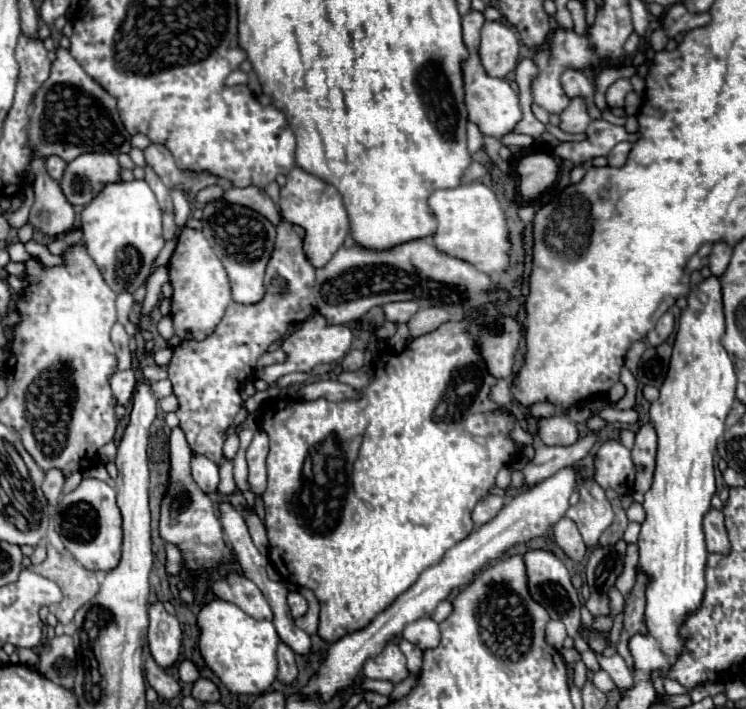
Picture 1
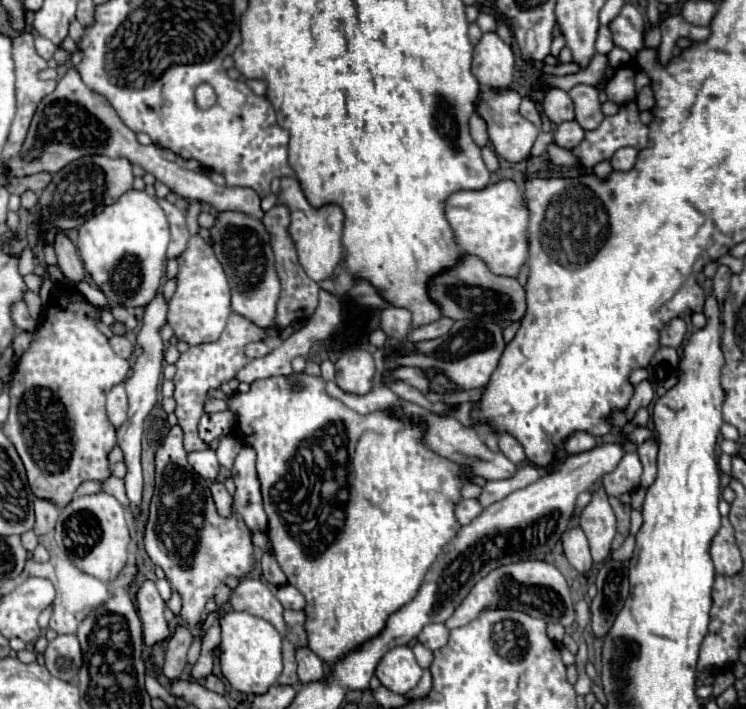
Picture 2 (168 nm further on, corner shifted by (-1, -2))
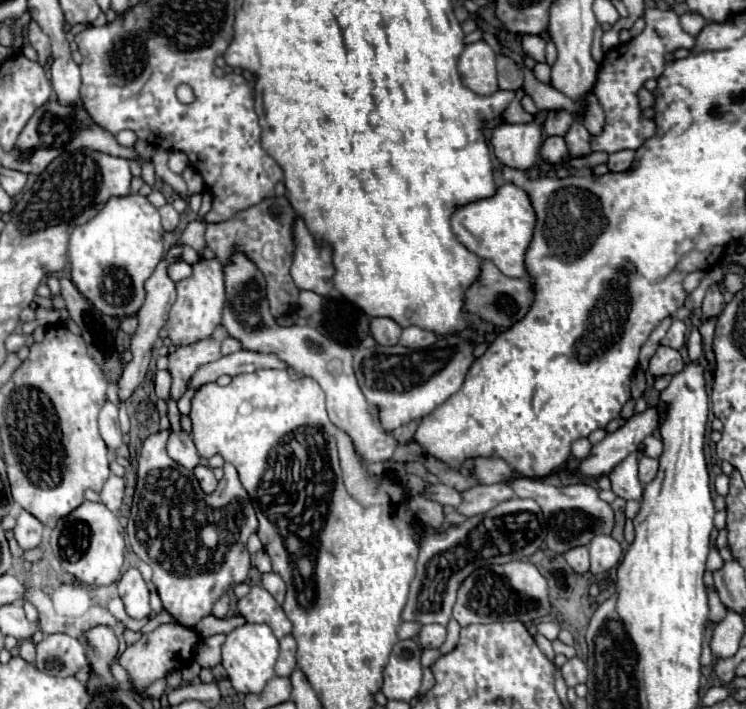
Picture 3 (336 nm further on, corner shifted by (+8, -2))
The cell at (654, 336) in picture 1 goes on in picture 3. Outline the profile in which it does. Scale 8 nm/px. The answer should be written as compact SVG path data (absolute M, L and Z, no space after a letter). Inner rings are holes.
M674 319L674 323L670 325L666 337L662 339L662 345L668 345L668 347L672 347L672 349L680 349L680 347L684 345L684 341L686 341L686 331L688 331L688 329L686 329L684 321Z

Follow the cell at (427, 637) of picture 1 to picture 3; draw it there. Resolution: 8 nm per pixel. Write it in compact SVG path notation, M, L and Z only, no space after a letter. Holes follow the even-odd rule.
M424 625L420 631L420 645L430 649L440 649L446 641L446 627L438 625Z

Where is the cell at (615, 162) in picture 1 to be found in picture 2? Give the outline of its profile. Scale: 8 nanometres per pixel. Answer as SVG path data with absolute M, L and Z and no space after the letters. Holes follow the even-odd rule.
M623 147L623 149L615 151L615 155L613 155L613 159L611 159L613 169L617 169L617 171L629 171L629 169L635 165L637 153L639 153L639 151L633 149L633 147Z

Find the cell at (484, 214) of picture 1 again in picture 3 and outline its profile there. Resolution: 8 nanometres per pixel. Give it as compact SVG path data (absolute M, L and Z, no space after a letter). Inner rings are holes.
M514 183L502 185L494 197L464 205L456 209L456 213L452 215L452 229L458 241L476 255L480 255L482 259L494 261L494 265L504 275L510 277L528 277L524 255L532 241L534 223L536 223L536 211L530 203L530 197L524 189L516 187Z

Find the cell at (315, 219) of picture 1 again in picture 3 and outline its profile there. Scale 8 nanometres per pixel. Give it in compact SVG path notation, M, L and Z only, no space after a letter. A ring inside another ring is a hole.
M300 217L294 223L294 241L296 251L290 267L294 285L300 291L314 291L326 297L332 291L332 277L334 277L330 247L318 249L314 237L310 235Z

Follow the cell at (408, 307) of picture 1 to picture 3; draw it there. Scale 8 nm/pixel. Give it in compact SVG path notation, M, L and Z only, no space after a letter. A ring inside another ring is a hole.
M376 317L370 321L370 333L378 345L394 345L400 339L402 327L392 319Z

